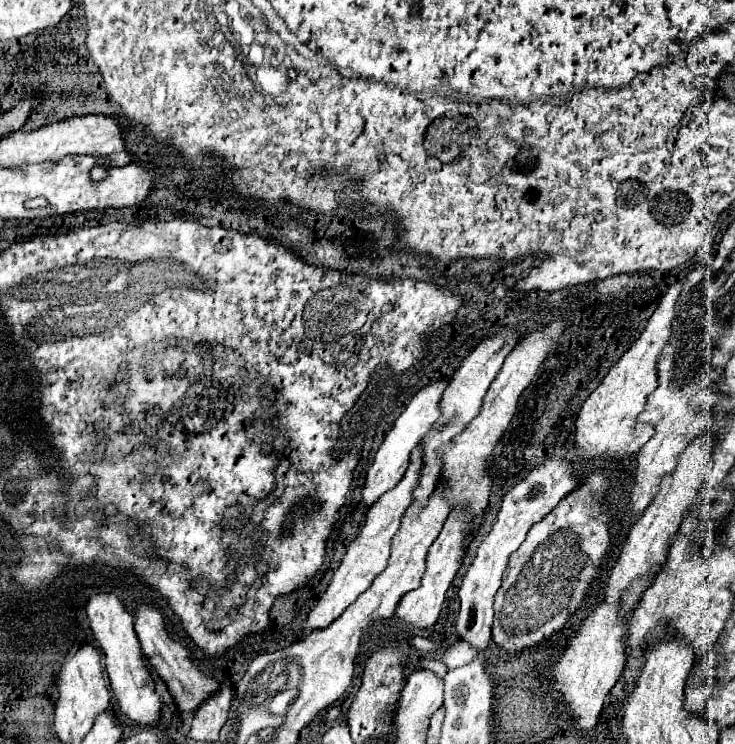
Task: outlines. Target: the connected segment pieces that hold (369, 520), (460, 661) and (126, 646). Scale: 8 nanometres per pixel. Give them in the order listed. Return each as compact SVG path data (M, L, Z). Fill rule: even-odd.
M414 449L412 455L410 455L410 467L406 469L402 481L388 493L384 493L370 509L368 509L368 517L366 517L366 523L362 527L362 531L358 533L358 537L348 545L348 551L340 563L340 567L334 571L332 575L332 581L328 585L328 589L322 593L322 597L318 599L316 607L308 613L308 619L302 627L302 637L312 633L312 631L318 631L318 629L326 629L330 623L334 623L342 613L344 609L362 593L366 591L372 581L376 579L378 573L382 573L382 569L386 567L388 563L388 557L390 557L390 543L392 543L392 535L396 535L396 531L400 529L400 519L404 515L404 511L408 509L408 505L412 503L412 491L418 483L418 473L420 473L420 467L422 467L422 459L420 459L420 449Z
M459 641L452 647L448 647L444 652L441 661L448 670L454 669L454 666L462 666L472 661L476 656L477 650L464 641Z
M104 591L90 597L86 605L86 613L90 619L90 629L94 633L94 639L104 651L106 673L110 677L110 687L118 699L120 711L140 727L156 725L162 719L162 699L156 693L154 677L150 675L144 663L144 655L142 655L142 649L134 631L132 615L126 613L122 601L114 593L104 593Z

